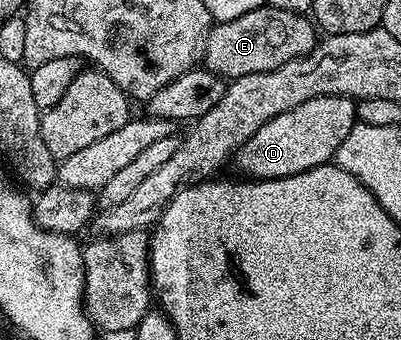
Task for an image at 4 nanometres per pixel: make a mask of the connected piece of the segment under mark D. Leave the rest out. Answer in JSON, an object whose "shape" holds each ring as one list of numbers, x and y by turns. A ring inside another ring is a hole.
{"shape":[[320,96,304,100,280,116,272,116,264,128,246,141,232,159,238,165,239,175,250,180,259,178,287,178,300,172,308,172,317,166,325,166,333,159,336,148,344,144,348,132,352,132,357,119,356,102,344,96]]}

